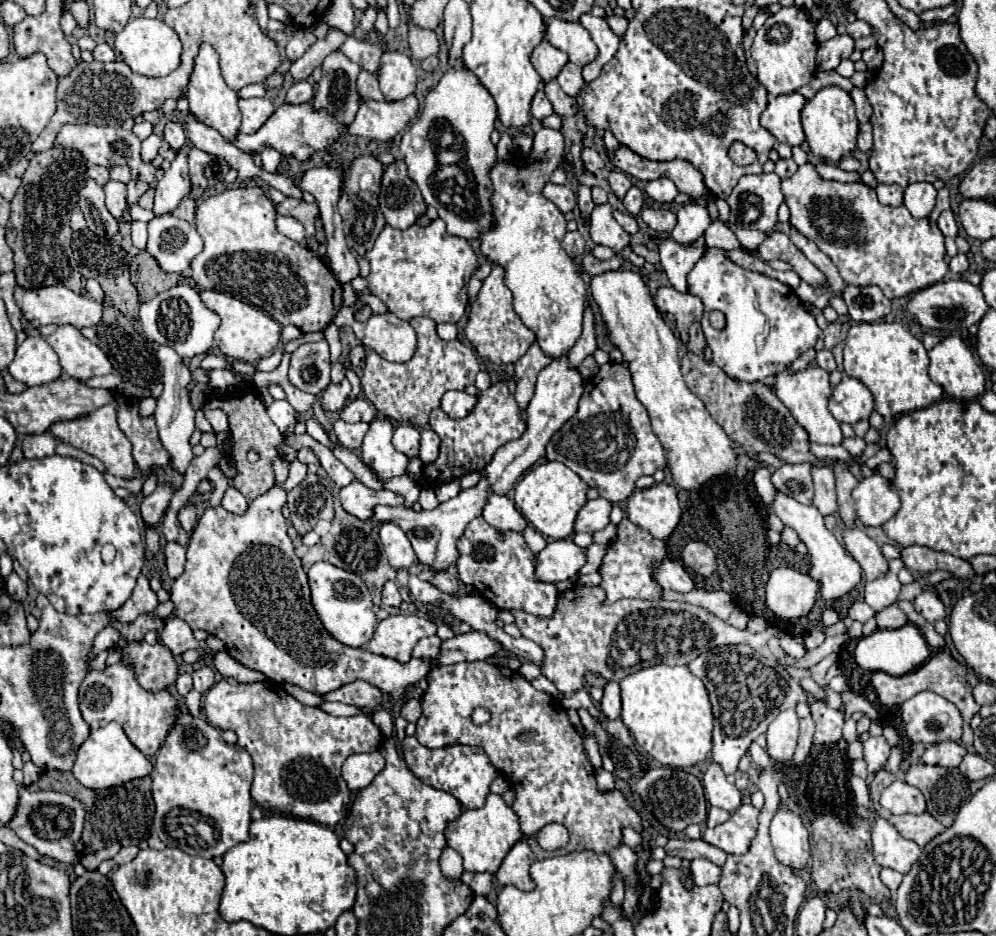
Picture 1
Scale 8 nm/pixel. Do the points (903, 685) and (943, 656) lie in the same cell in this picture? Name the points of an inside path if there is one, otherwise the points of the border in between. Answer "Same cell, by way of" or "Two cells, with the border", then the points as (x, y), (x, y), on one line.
Same cell, by way of (913, 678)

